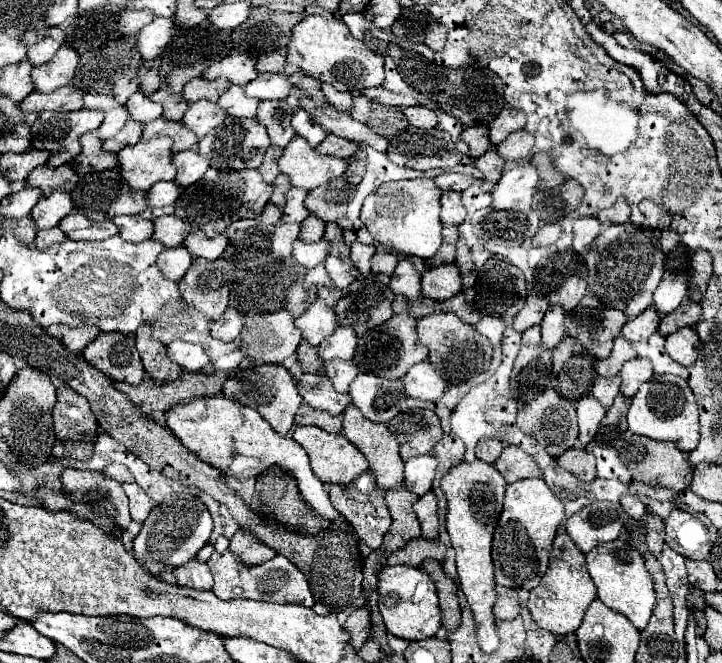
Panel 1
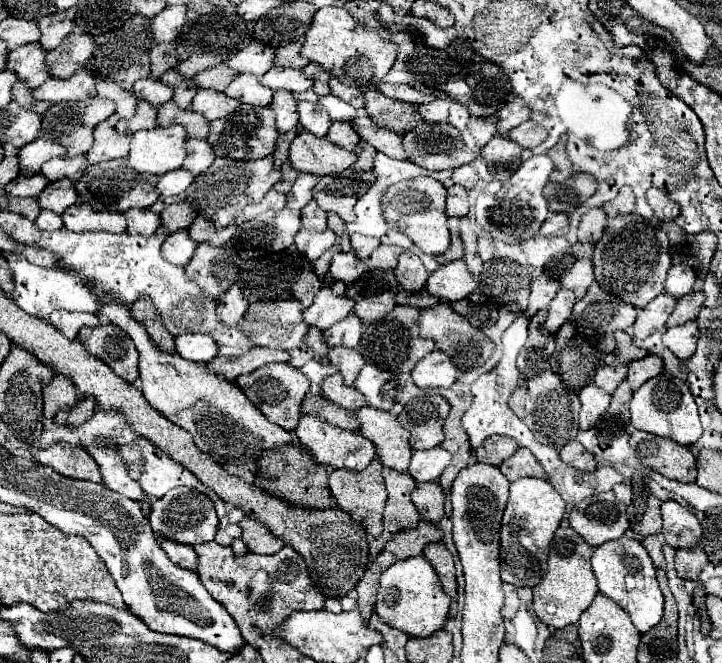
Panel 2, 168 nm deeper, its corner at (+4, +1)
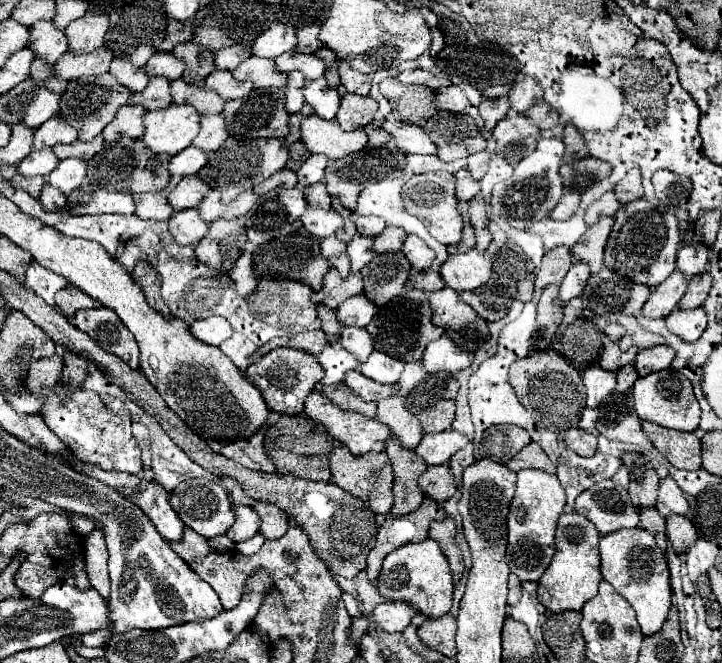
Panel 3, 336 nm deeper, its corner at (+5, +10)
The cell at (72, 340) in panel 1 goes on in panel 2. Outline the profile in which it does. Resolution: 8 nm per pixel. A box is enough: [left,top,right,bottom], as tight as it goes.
[48,309,100,339]

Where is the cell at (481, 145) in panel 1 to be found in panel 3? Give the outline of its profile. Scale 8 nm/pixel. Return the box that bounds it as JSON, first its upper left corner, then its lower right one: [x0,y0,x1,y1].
[479,96,509,130]

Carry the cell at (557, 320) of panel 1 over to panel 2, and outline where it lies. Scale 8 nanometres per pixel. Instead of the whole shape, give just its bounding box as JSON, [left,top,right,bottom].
[544,289,576,333]

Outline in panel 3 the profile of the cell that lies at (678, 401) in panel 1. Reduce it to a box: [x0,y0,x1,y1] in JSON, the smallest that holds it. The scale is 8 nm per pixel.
[633,368,701,432]

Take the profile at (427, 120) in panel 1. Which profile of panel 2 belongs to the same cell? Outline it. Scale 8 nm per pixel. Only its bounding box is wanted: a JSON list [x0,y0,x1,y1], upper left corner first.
[418,99,450,123]

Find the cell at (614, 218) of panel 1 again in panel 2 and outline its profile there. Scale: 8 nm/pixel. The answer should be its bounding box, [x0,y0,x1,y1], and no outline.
[604,187,636,217]

